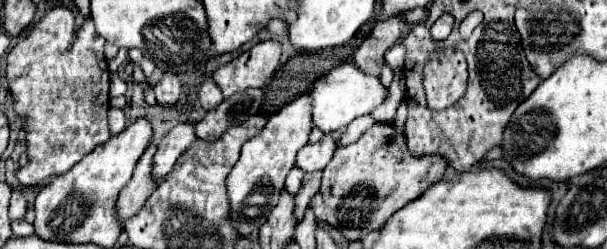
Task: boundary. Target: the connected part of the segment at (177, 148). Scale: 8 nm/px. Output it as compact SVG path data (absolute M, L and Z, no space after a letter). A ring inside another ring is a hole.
M179 123L179 125L175 125L159 141L157 153L153 157L153 169L151 169L151 177L153 177L155 187L159 187L165 181L165 177L173 169L173 165L179 159L179 155L183 153L183 149L187 149L187 145L191 145L193 141L197 141L193 123Z

